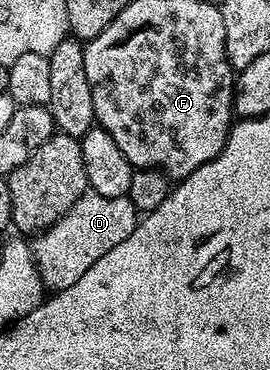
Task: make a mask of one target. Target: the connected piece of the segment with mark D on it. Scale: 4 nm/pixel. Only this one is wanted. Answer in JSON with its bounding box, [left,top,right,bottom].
[32,190,139,292]

